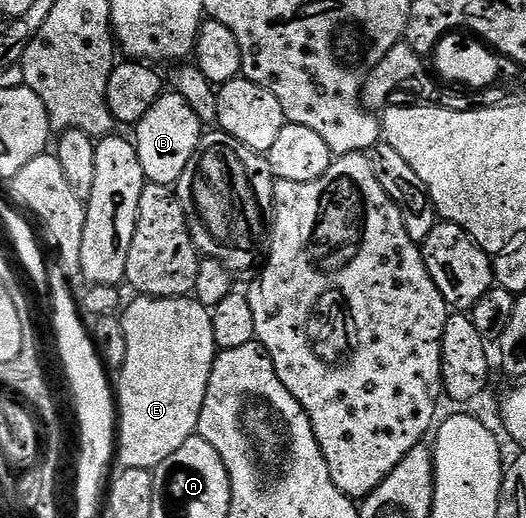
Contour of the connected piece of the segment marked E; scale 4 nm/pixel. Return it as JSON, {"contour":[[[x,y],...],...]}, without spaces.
{"contour":[[[134,297],[130,304],[125,304],[120,318],[128,353],[124,365],[117,372],[118,385],[116,381],[116,415],[120,420],[116,430],[116,459],[122,467],[145,471],[159,467],[197,432],[216,354],[210,317],[208,308],[193,297]]]}

